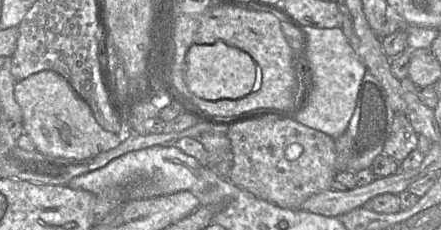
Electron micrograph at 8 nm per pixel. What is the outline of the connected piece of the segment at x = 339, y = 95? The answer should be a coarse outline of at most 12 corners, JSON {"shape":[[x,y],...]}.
{"shape":[[303,28],[312,93],[295,121],[337,139],[367,68],[341,28]]}

